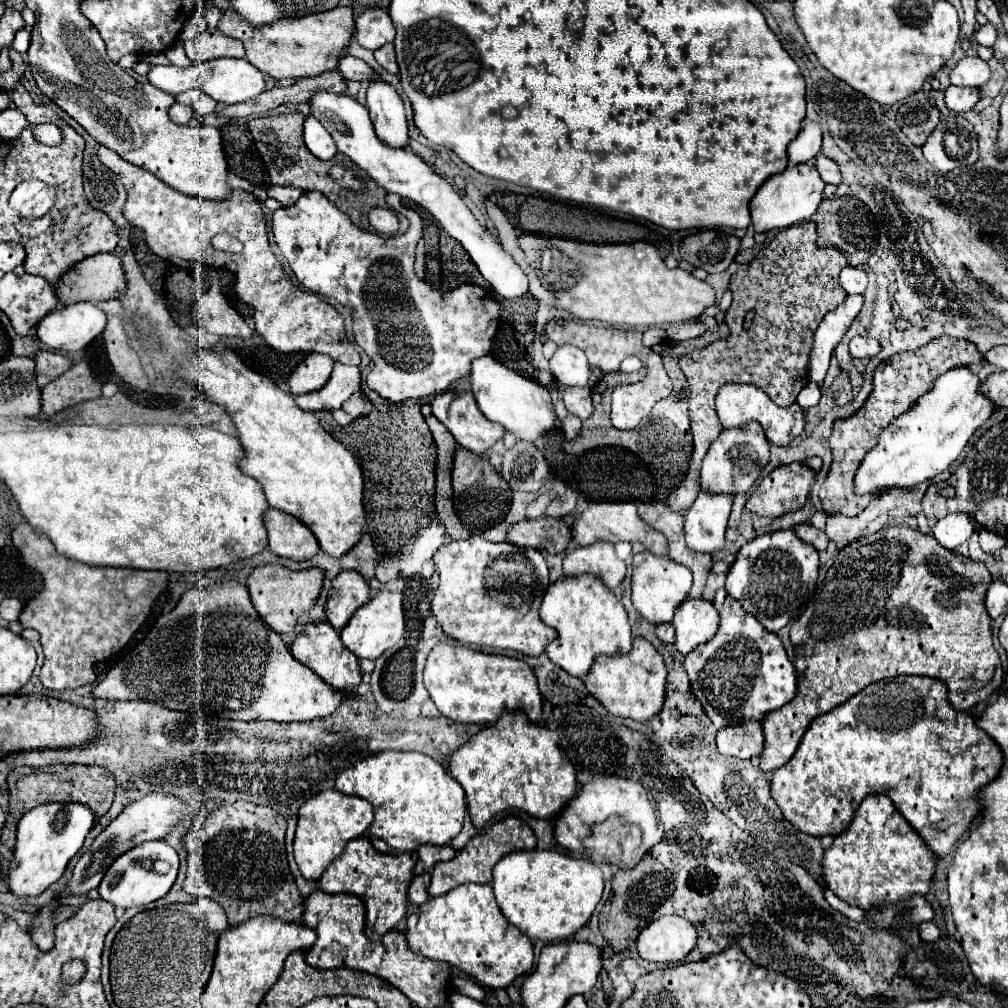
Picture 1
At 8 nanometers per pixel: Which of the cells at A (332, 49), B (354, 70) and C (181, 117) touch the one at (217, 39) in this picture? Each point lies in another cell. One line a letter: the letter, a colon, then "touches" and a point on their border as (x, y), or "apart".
A: touches (235, 39)
B: apart
C: apart

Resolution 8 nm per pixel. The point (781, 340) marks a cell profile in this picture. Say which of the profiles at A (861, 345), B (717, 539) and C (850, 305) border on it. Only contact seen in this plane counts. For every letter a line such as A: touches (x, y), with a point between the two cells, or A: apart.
A: apart
B: touches (693, 502)
C: touches (814, 333)

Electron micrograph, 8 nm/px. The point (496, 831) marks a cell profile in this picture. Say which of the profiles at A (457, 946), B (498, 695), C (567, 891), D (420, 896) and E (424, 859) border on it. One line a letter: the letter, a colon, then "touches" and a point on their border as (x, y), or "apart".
A: touches (460, 885)
B: apart
C: touches (506, 855)
D: touches (428, 885)
E: touches (444, 860)

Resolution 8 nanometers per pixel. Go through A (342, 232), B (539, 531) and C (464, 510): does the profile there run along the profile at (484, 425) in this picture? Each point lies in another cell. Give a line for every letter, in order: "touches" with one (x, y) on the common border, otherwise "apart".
A: touches (439, 394)
B: apart
C: touches (471, 451)

